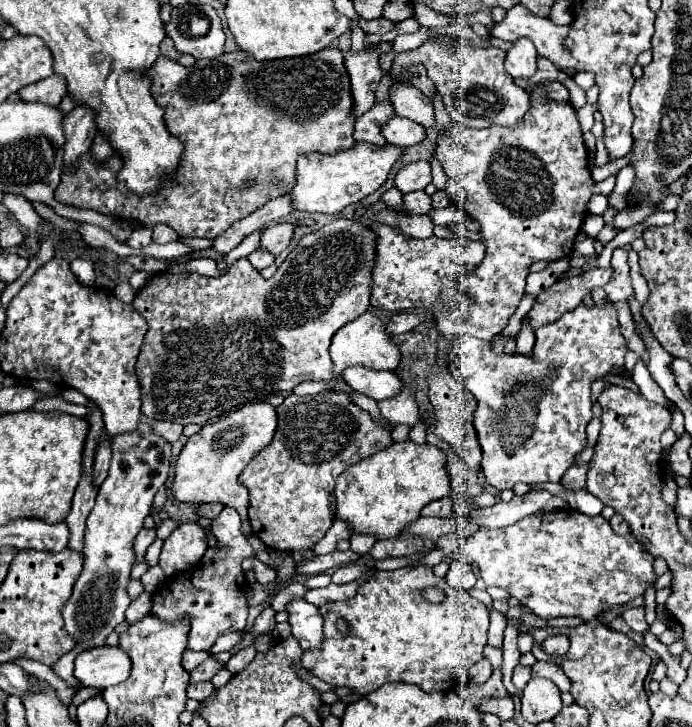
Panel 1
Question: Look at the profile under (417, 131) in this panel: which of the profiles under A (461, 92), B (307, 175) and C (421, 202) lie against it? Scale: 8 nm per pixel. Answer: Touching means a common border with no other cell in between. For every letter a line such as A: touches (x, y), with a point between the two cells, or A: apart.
A: apart
B: touches (395, 145)
C: apart

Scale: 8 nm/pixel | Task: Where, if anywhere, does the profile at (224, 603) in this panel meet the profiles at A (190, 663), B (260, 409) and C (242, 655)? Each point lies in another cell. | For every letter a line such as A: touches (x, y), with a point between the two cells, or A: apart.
A: touches (198, 650)
B: touches (236, 511)
C: apart

